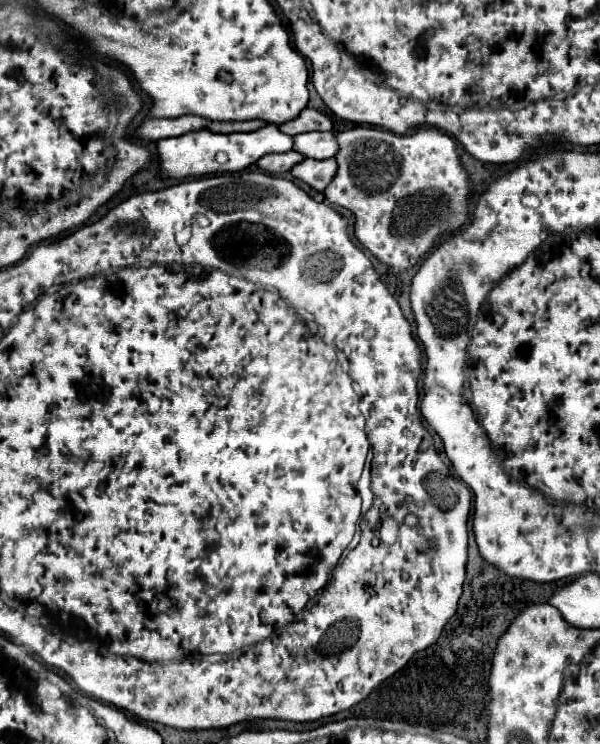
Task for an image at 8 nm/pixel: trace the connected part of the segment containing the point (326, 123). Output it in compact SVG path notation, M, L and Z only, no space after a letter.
M305 108L305 110L301 110L301 114L295 120L279 124L279 130L289 136L295 136L301 132L313 132L313 130L325 132L331 128L333 128L333 122L325 114L321 114L319 110L313 110L313 108Z

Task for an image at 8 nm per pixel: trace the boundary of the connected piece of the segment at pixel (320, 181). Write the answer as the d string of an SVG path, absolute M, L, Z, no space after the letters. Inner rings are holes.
M305 158L301 164L293 166L291 170L291 176L309 184L313 190L317 192L323 192L325 186L331 182L331 178L335 176L337 172L337 162L331 158L331 160L311 160L311 158Z

